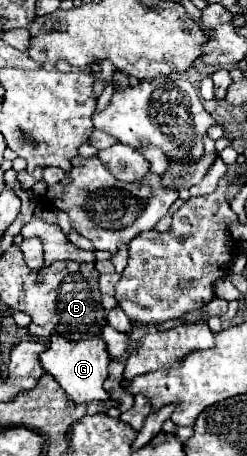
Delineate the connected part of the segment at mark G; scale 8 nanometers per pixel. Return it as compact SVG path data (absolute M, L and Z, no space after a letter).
M52 334L48 340L50 346L40 354L40 362L48 374L56 378L56 382L64 388L68 398L76 404L86 404L94 400L108 400L108 392L102 388L106 376L108 376L108 364L110 354L106 350L106 342L102 336L90 336L84 340L70 340L60 334Z

